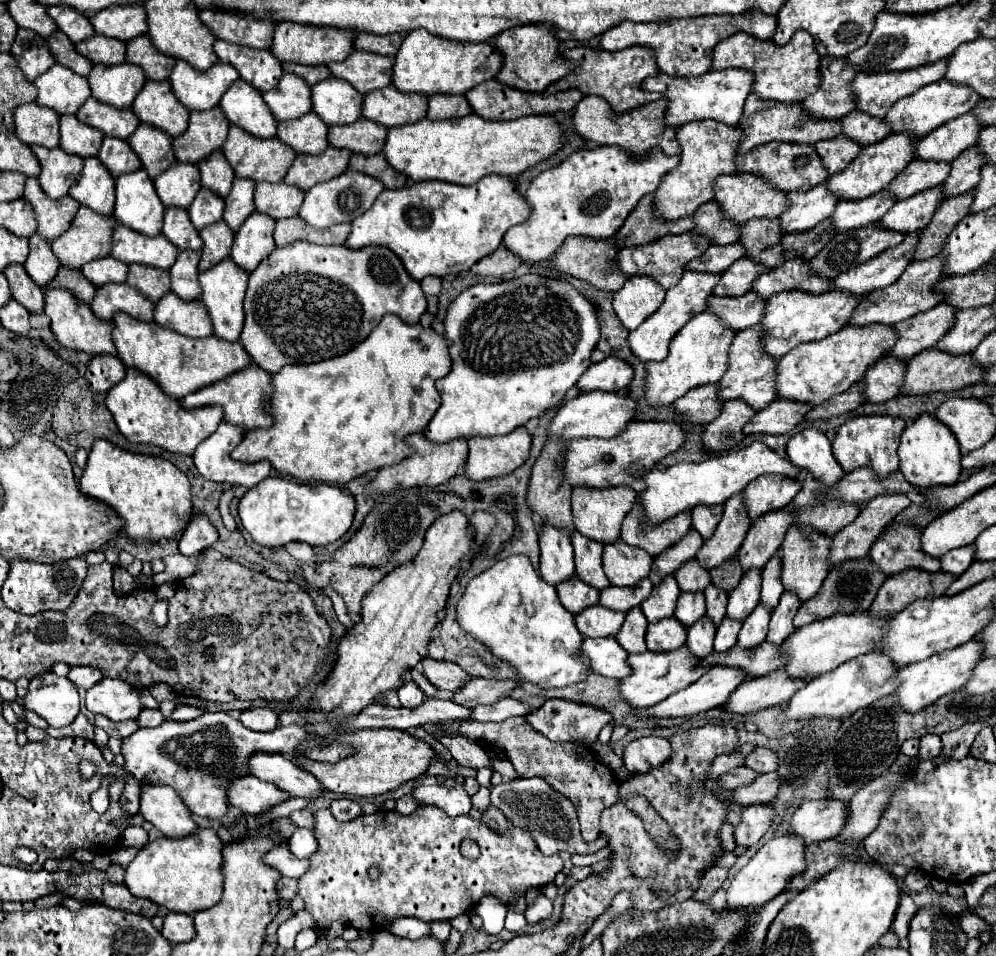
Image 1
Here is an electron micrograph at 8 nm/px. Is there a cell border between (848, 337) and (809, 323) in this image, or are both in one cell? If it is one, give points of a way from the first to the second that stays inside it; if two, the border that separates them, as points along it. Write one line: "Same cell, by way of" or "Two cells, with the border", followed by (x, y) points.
Two cells, with the border (777, 359), (788, 355), (788, 352), (791, 352), (800, 344), (823, 340), (847, 325)

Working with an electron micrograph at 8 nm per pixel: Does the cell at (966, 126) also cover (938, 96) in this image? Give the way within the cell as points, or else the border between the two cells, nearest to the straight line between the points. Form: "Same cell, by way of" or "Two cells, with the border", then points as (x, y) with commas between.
Two cells, with the border (915, 141), (924, 139), (924, 136), (931, 134), (942, 124), (947, 124), (972, 111)

